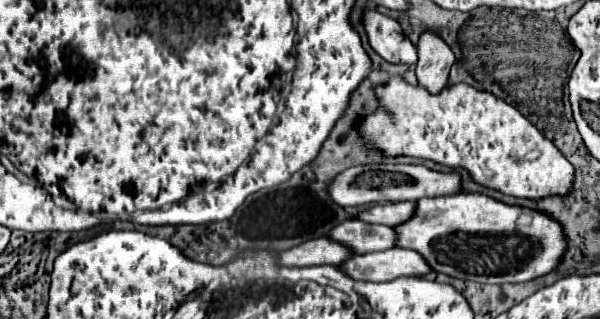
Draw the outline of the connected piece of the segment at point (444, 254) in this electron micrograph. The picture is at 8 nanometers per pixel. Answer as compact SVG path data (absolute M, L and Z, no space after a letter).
M456 193L446 197L418 199L414 217L398 225L394 231L396 245L420 253L432 271L476 283L526 283L550 273L564 253L562 229L558 229L550 217L542 217L538 211L530 211L526 207L504 205L480 193Z

